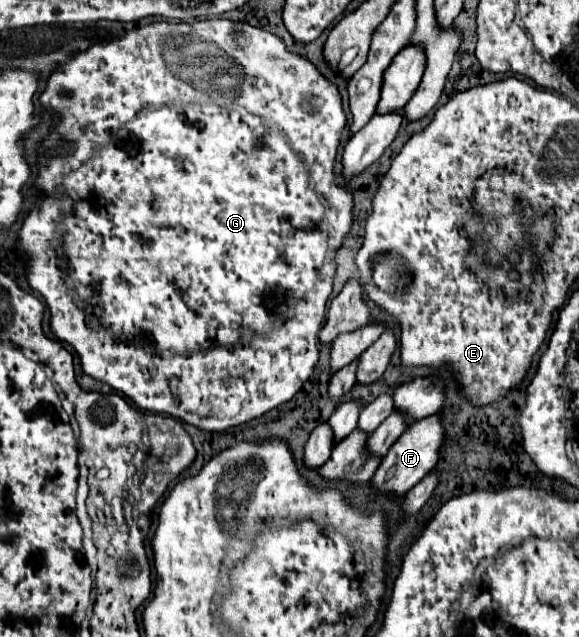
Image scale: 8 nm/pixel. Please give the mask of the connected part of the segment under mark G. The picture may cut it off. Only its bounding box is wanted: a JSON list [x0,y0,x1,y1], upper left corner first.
[17,18,355,432]

